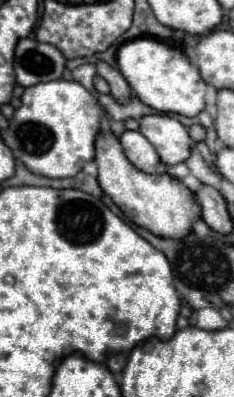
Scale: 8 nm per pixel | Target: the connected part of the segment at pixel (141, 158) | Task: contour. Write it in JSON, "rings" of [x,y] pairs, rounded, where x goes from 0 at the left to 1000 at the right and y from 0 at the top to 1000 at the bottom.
{"rings":[[[534,327],[509,348],[534,393],[551,398],[551,408],[628,438],[662,438],[679,428],[679,393],[662,383],[662,373],[645,368],[645,358],[603,338],[603,332],[560,332]]]}

